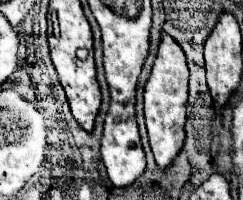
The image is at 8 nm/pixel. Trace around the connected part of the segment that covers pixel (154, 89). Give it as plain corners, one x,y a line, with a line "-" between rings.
162,34
162,42
158,48
158,56
152,68
152,74
146,82
144,90
144,116
146,128
150,136
150,148
154,152
156,164
164,170
168,168
184,146
184,120
186,120
186,100
188,100
188,66
182,48
176,44
174,38

